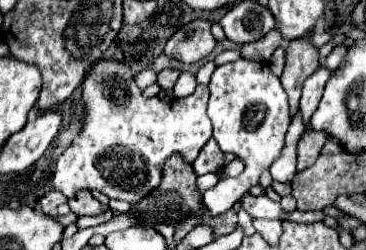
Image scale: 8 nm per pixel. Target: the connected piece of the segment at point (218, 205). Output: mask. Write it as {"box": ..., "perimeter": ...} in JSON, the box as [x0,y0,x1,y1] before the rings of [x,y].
{"box":[204,59,290,217],"perimeter":[[[238,59],[232,65],[216,67],[210,81],[208,117],[214,127],[214,139],[222,153],[232,153],[244,161],[244,171],[234,179],[222,179],[216,187],[204,193],[204,203],[212,217],[220,217],[244,195],[252,185],[258,185],[258,177],[268,169],[284,147],[284,135],[290,125],[288,97],[280,85],[280,79],[270,71],[266,63]]]}

